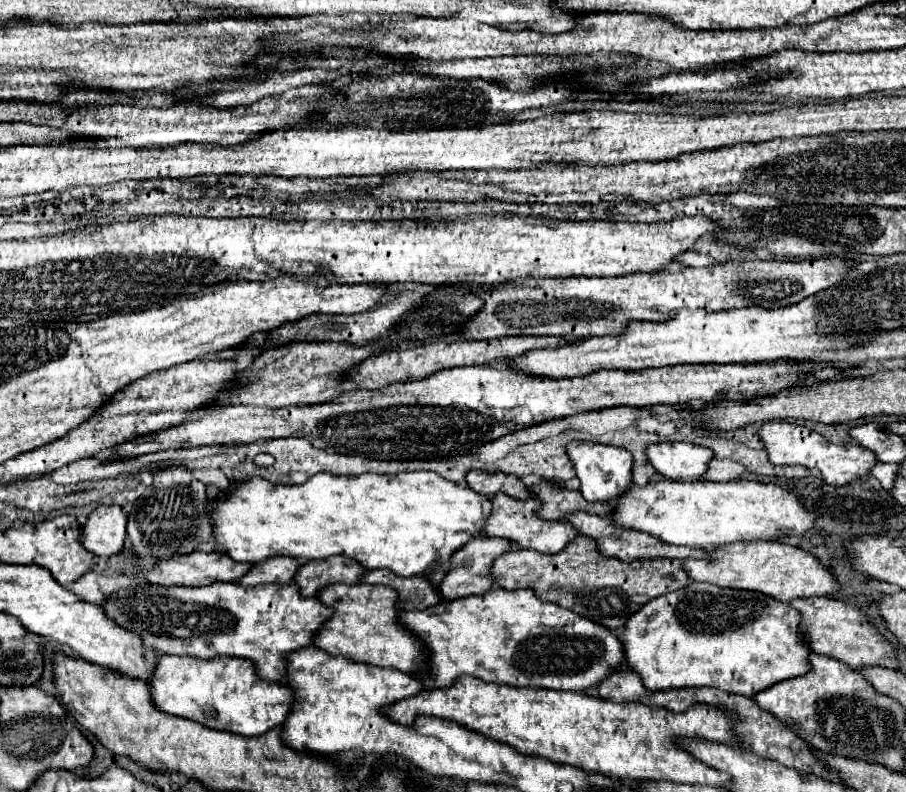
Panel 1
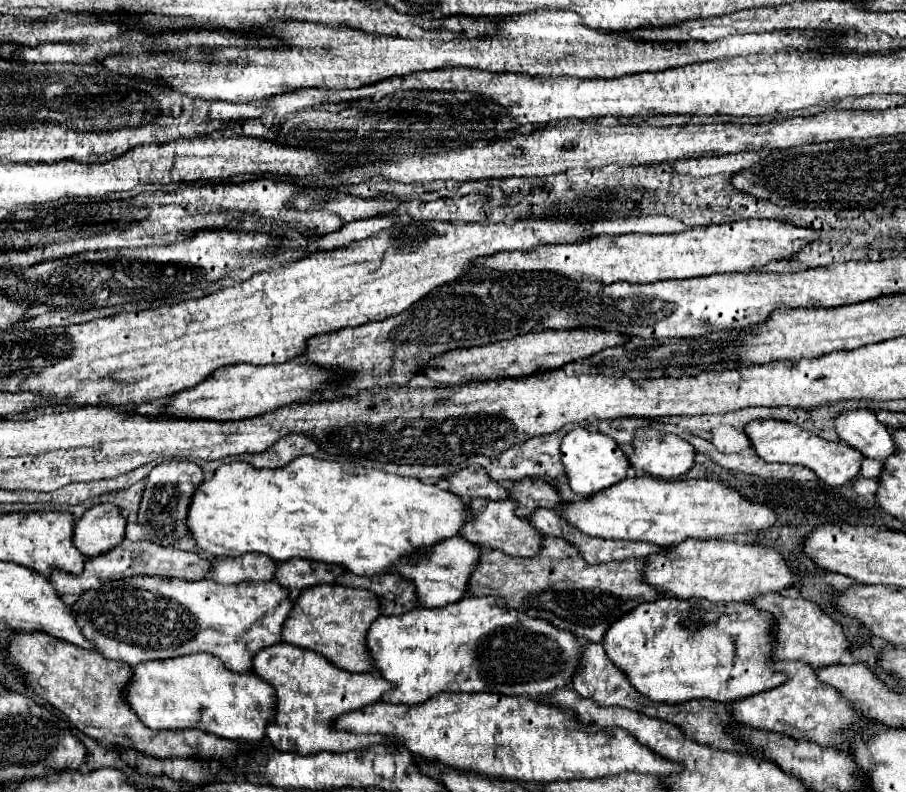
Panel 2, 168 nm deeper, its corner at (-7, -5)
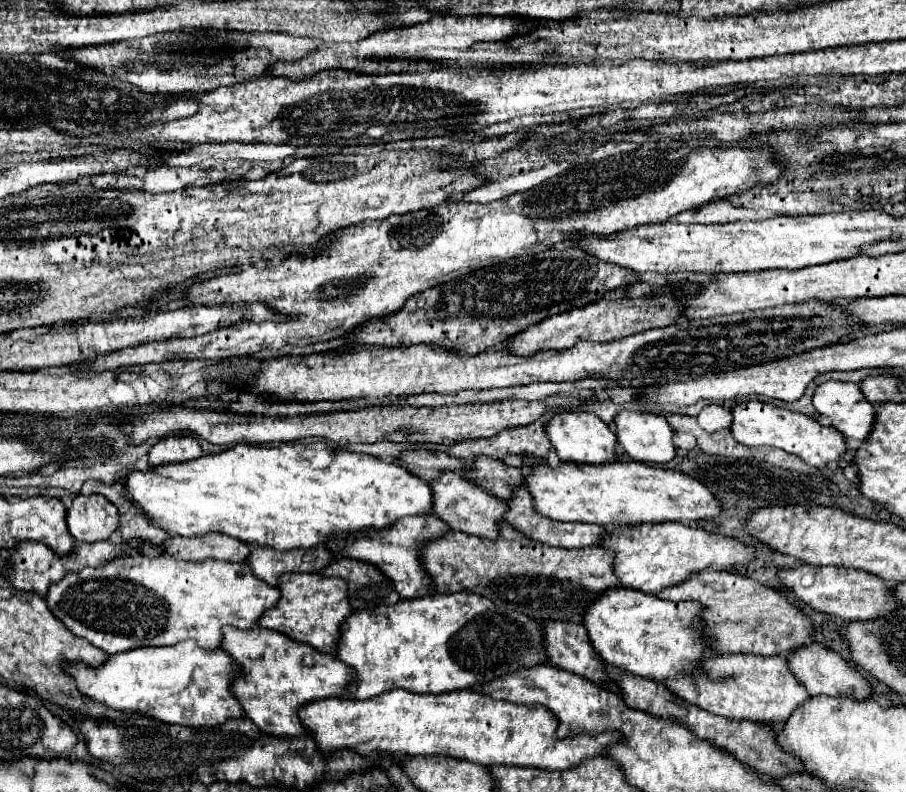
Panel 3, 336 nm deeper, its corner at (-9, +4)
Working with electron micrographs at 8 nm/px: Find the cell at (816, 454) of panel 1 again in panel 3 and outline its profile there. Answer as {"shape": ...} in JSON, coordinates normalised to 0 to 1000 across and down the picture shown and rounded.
{"shape":[[[836,504],[820,506],[807,514],[807,549],[825,564],[858,564],[869,572],[880,574],[889,585],[897,590],[906,590],[915,582],[924,582],[933,572],[933,554],[922,539],[908,539],[897,527],[886,521],[877,521],[864,514],[853,514],[851,509],[842,509]]]}

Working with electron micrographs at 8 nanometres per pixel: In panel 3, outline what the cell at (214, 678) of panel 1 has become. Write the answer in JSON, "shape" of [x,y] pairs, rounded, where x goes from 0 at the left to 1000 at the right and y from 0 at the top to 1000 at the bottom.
{"shape":[[[200,809],[189,817],[153,817],[134,827],[120,827],[107,842],[89,835],[70,837],[70,847],[83,857],[85,870],[94,880],[127,898],[158,900],[182,913],[209,918],[237,918],[268,903],[253,870],[259,845],[259,835],[248,822],[226,822],[215,809]]]}

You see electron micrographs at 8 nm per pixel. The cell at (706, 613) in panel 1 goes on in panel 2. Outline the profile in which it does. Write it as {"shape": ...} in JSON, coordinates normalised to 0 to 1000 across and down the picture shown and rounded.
{"shape":[[[730,753],[721,760],[705,763],[699,773],[683,780],[668,801],[666,818],[674,836],[692,851],[703,874],[721,886],[749,889],[767,881],[791,886],[811,886],[838,874],[847,874],[869,859],[869,851],[853,843],[853,798],[851,775],[820,760],[783,760],[776,755],[749,758]]]}

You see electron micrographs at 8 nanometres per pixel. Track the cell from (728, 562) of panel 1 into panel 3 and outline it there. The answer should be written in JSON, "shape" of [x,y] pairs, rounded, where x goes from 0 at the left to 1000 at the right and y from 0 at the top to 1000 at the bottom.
{"shape":[[[730,660],[730,663],[672,663],[668,665],[672,676],[663,681],[663,691],[679,696],[679,726],[688,741],[725,749],[738,739],[756,734],[760,726],[776,718],[807,721],[811,713],[822,713],[833,703],[831,691],[822,691],[813,681],[802,681],[796,676],[780,673],[774,665],[760,665],[752,660]]]}

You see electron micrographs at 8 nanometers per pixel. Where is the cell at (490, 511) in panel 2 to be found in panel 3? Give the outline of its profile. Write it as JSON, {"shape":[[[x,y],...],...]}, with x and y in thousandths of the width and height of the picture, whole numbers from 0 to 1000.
{"shape":[[[489,595],[474,612],[478,620],[478,650],[482,650],[487,658],[491,658],[496,663],[496,668],[511,670],[511,673],[518,673],[524,678],[549,681],[549,676],[551,676],[549,660],[555,658],[555,650],[560,645],[557,633],[540,625],[538,620],[513,607],[509,600],[500,597],[500,595]]]}

